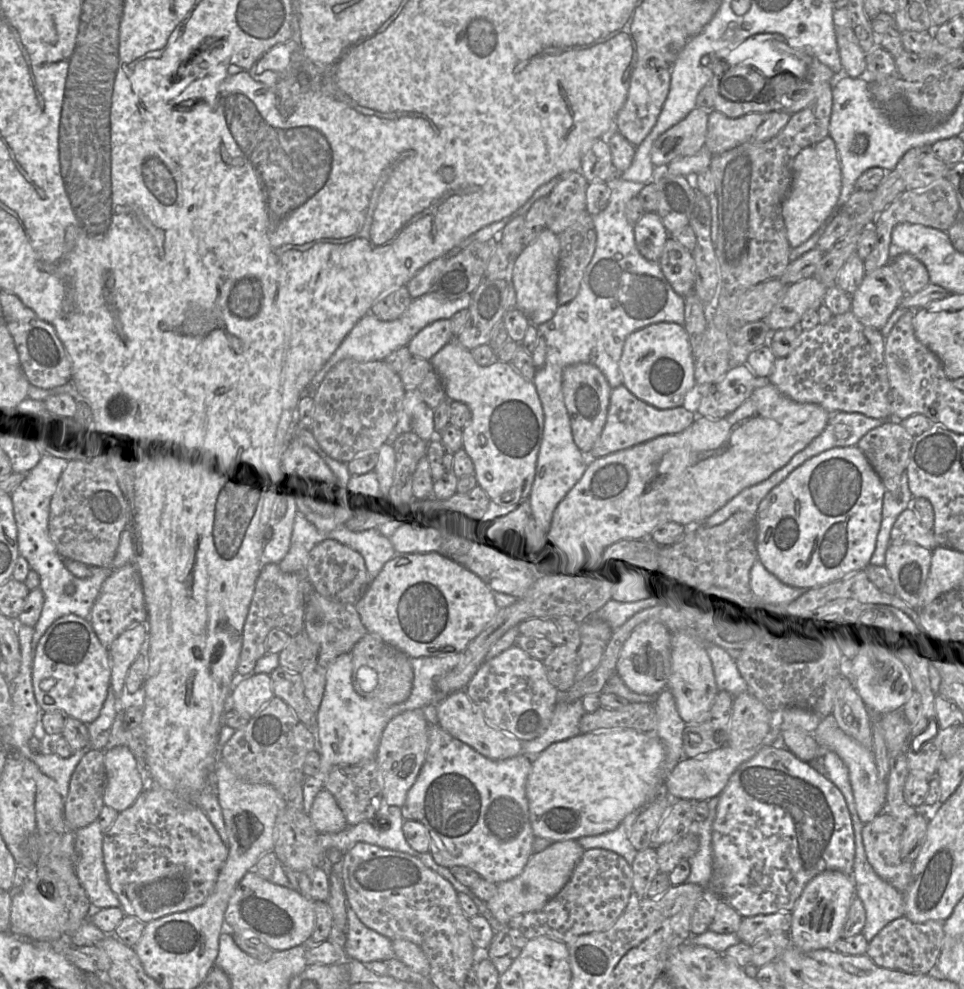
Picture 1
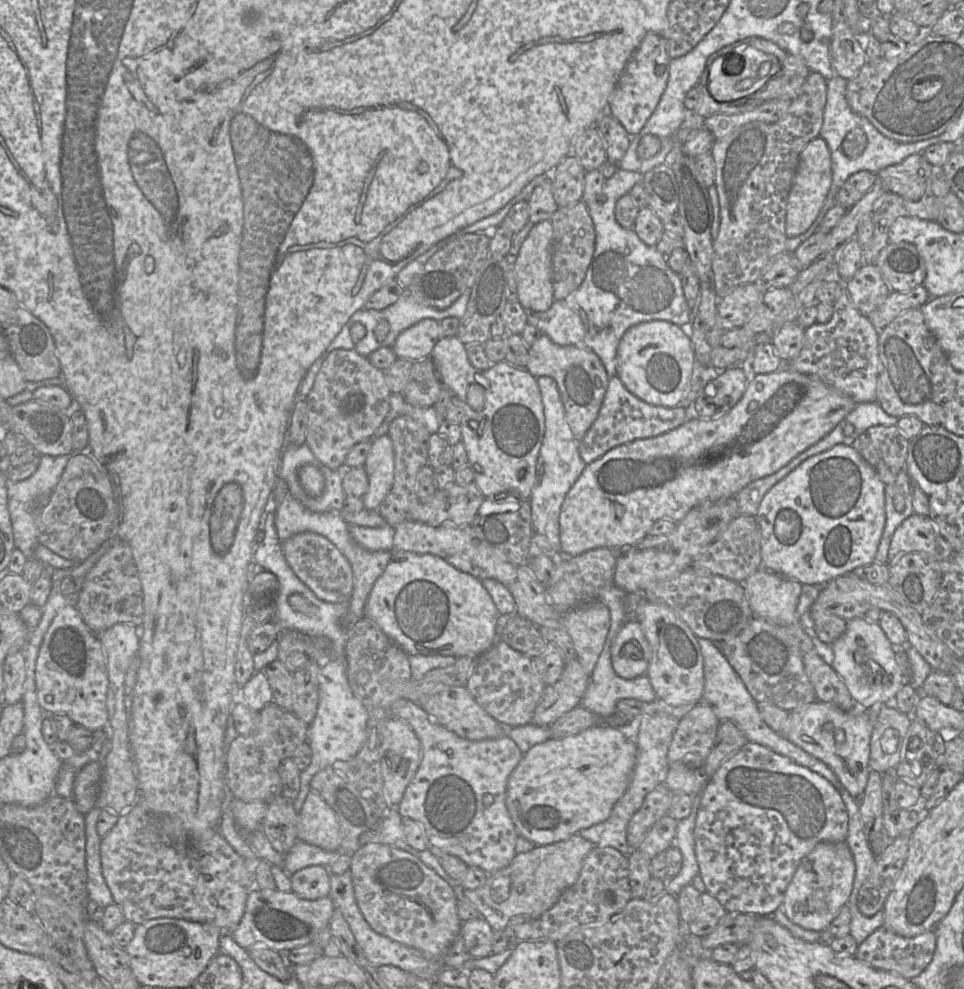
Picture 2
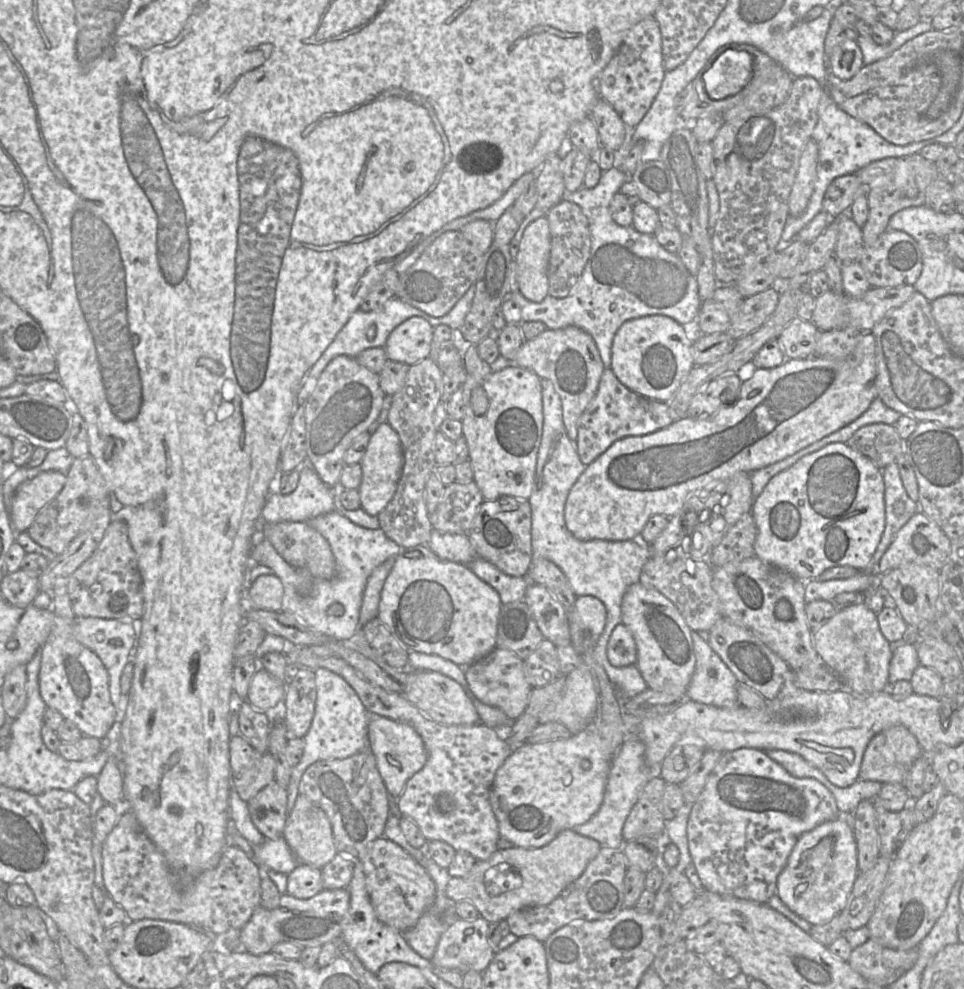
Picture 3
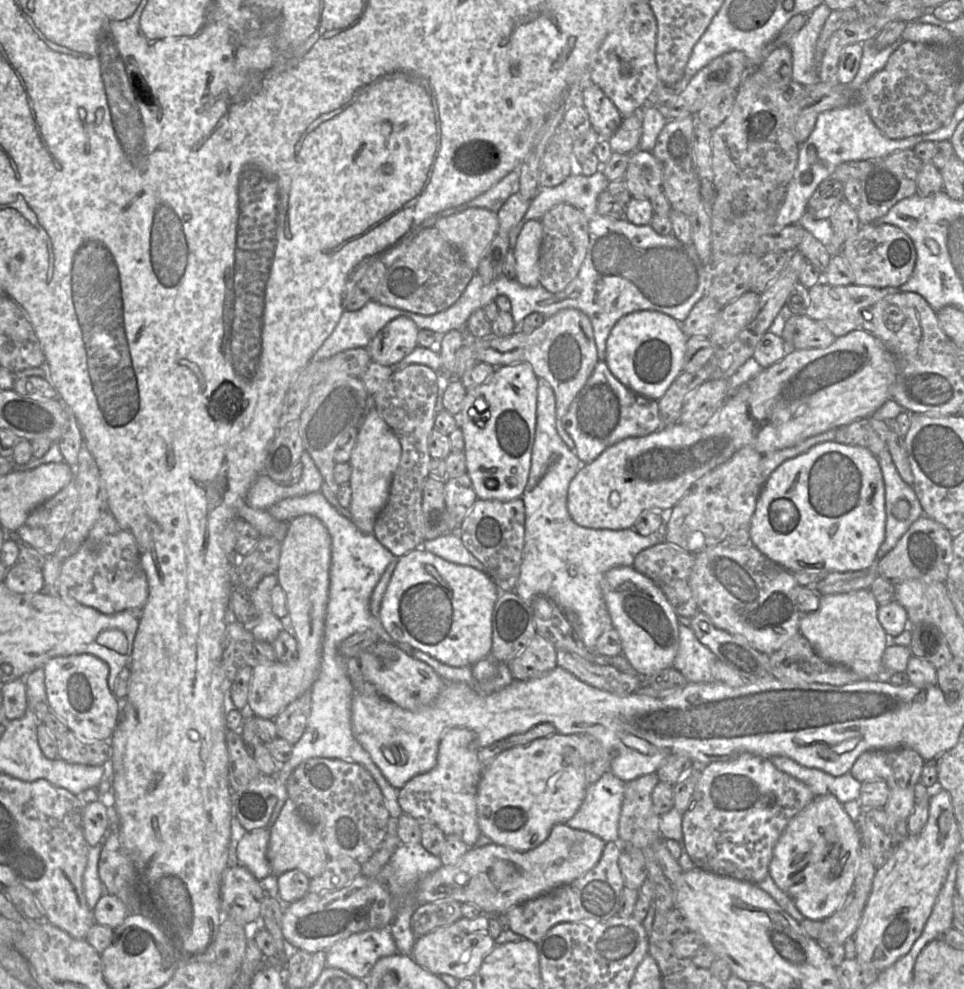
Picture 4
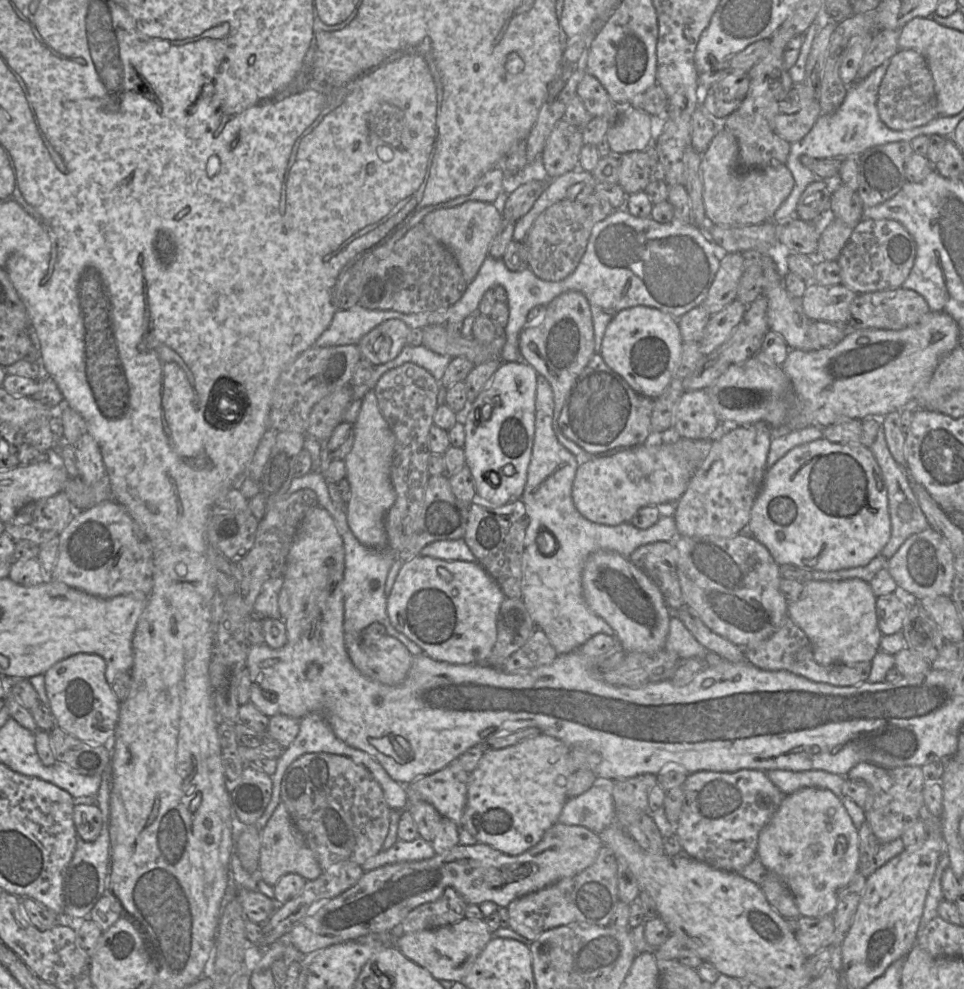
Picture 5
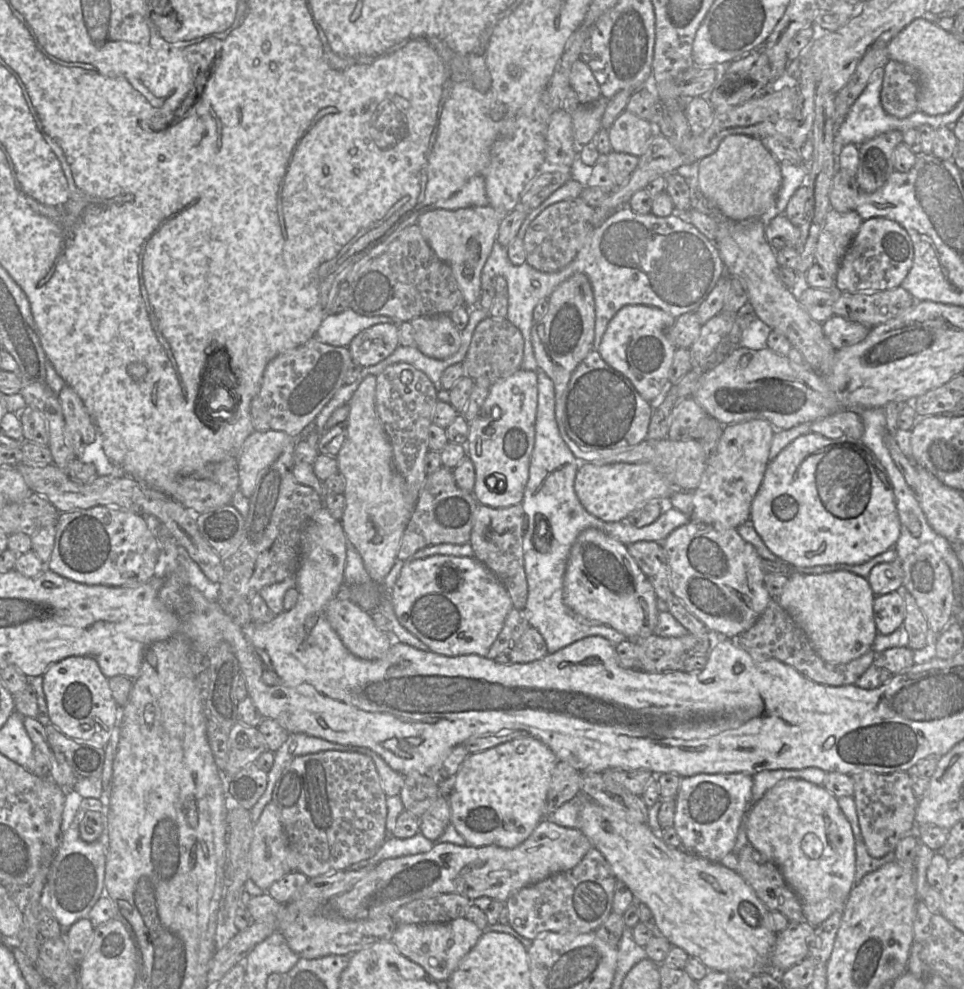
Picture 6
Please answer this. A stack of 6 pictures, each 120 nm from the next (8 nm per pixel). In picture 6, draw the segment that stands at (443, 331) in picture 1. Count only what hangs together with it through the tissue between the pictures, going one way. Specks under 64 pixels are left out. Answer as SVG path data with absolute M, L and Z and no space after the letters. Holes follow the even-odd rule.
M379 323L357 334L348 349L354 361L367 367L387 358L398 346L397 323Z

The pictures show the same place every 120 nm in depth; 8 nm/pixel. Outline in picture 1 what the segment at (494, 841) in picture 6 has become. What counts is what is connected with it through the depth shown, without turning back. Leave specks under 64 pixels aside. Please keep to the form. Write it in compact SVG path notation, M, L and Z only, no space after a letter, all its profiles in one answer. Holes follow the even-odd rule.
M630 728L580 733L551 744L538 756L534 756L526 782L530 820L535 835L562 841L615 829L629 813L650 803L657 796L661 783L663 788L665 755L665 748L654 733Z

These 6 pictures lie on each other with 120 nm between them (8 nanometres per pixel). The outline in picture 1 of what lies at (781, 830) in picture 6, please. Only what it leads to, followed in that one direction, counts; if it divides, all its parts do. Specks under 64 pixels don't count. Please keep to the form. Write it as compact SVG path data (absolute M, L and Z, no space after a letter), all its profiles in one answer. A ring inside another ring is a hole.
M827 870L816 875L805 885L793 910L791 911L792 923L789 930L790 944L803 952L810 952L818 949L835 950L834 944L841 938L841 931L854 895L855 885L852 875L847 875L837 870Z

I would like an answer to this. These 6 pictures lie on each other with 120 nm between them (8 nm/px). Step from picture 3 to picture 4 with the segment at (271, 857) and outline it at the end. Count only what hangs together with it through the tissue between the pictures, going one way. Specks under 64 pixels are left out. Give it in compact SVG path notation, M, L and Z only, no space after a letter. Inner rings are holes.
M261 828L253 830L255 834L246 833L236 848L237 864L247 868L258 881L272 875L267 859L270 830Z

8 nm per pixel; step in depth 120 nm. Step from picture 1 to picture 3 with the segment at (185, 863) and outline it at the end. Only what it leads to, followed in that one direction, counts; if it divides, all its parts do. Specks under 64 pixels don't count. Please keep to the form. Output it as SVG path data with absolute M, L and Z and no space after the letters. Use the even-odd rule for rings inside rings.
M126 806L117 823L102 843L102 874L107 895L126 913L128 921L142 919L167 920L219 936L229 929L241 929L261 904L261 878L264 870L240 848L228 844L218 864L200 873L187 873L173 868L163 853L148 838L134 813Z

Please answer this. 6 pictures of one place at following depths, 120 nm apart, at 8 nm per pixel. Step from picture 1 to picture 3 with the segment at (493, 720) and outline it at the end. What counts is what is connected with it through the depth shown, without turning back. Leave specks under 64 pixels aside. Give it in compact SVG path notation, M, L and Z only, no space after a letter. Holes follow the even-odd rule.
M494 648L485 657L465 667L465 677L471 692L480 702L501 709L511 721L524 713L532 687L525 677L524 660L512 651Z

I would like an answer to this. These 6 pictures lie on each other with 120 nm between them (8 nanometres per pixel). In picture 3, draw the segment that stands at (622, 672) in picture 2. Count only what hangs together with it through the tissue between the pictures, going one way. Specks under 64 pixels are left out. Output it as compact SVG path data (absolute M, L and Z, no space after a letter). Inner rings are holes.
M618 624L612 631L606 652L610 664L615 667L636 664L637 646L631 632L624 624Z

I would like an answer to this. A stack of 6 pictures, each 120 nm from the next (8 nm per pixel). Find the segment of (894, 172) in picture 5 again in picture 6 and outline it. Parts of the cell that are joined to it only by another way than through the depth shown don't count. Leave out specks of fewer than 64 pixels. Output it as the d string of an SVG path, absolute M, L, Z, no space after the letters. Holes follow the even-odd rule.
M892 130L859 145L856 181L860 192L873 193L886 183L895 171L894 150L902 142L902 133Z

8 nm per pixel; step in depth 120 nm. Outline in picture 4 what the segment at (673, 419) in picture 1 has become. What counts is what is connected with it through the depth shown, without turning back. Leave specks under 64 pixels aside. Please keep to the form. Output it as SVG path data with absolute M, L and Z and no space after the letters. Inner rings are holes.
M599 360L583 388L576 395L563 418L566 432L575 443L575 454L582 464L596 459L604 450L631 437L644 437L662 428L658 400L636 394L622 384L609 370L604 360Z

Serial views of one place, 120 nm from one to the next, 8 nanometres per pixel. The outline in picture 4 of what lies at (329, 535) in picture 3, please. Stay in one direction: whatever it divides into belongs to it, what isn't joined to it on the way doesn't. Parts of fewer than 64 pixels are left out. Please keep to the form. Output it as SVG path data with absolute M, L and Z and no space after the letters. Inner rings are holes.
M321 491L305 496L283 499L267 509L267 512L277 520L289 523L296 517L309 514L317 517L327 528L331 537L331 566L329 598L327 603L324 636L320 668L331 671L334 657L344 660L344 667L348 674L349 661L339 654L339 645L356 632L372 630L379 640L395 643L399 648L412 654L413 648L394 641L383 627L378 616L370 611L372 592L385 572L387 566L395 556L384 547L373 533L361 532L353 521L341 513L325 498Z

